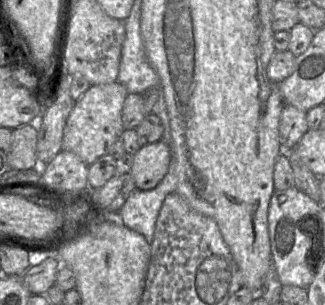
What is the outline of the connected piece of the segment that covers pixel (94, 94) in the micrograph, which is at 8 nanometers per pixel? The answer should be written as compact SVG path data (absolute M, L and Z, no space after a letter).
M118 81L91 85L75 102L67 119L63 149L75 153L87 165L109 154L110 149L117 140L121 139L125 130L122 122L122 108L128 94L125 86Z

